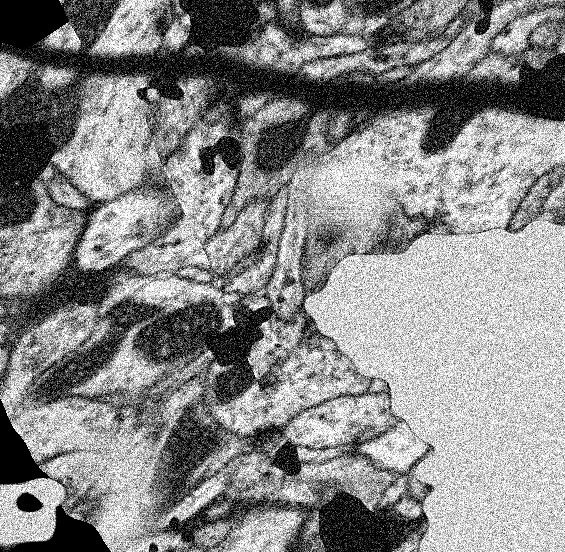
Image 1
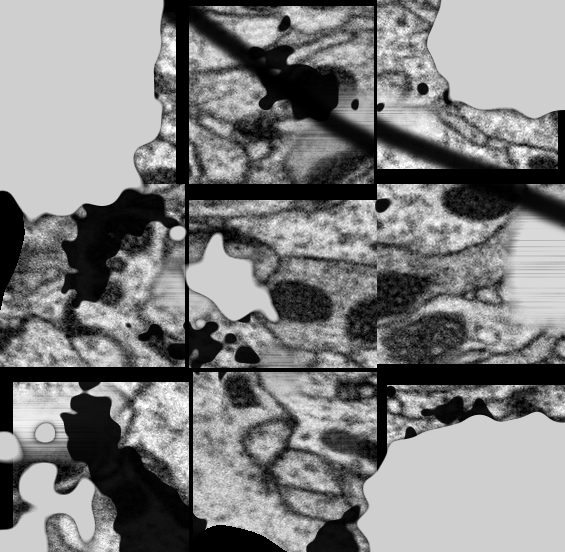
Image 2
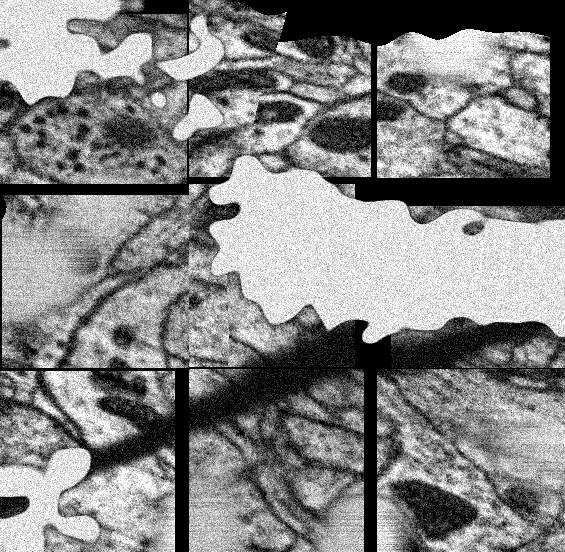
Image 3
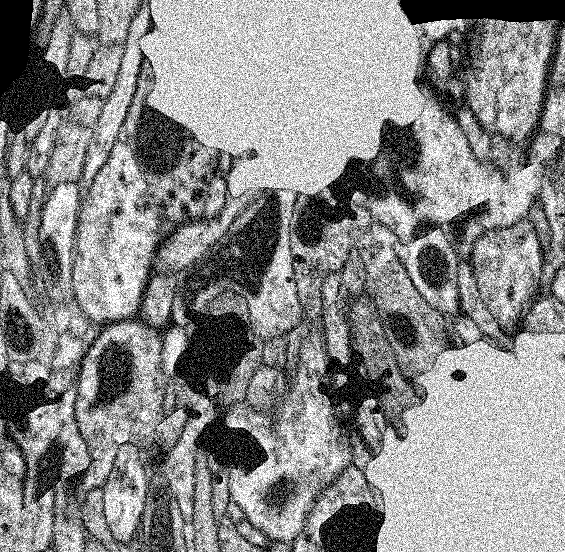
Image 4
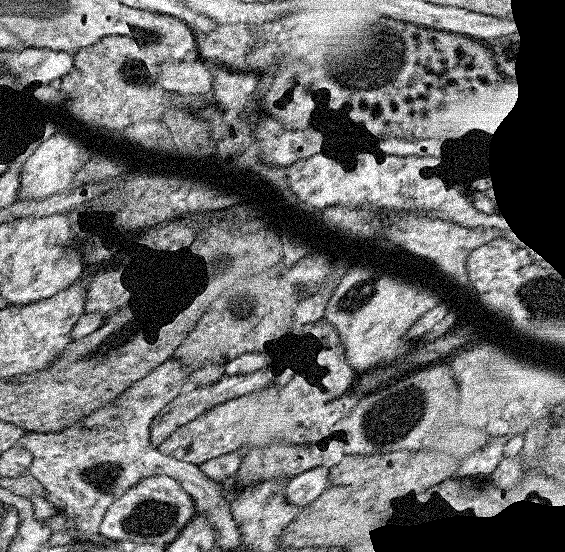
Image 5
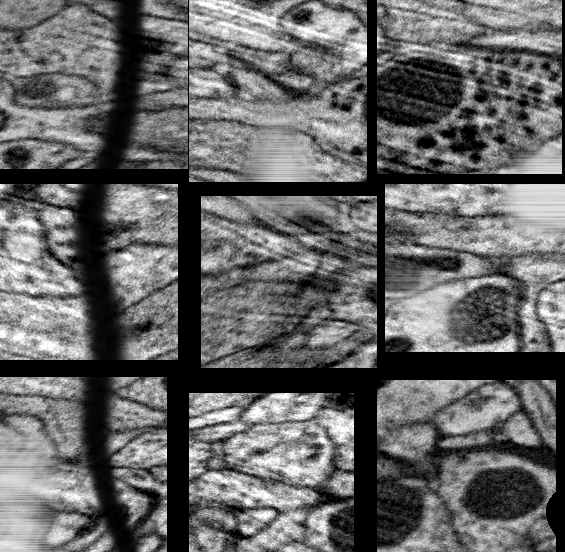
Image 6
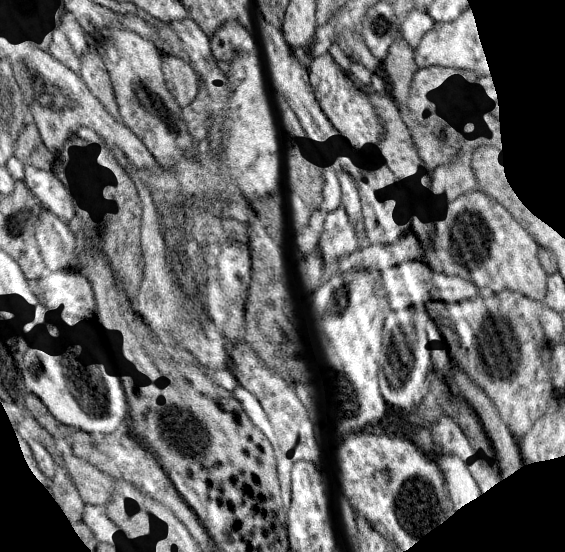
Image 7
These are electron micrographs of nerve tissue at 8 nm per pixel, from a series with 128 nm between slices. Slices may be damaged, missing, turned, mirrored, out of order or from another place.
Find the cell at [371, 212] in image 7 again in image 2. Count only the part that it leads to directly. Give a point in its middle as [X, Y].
[264, 443]

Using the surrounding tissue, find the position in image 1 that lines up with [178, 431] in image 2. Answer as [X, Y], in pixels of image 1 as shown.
[135, 152]

